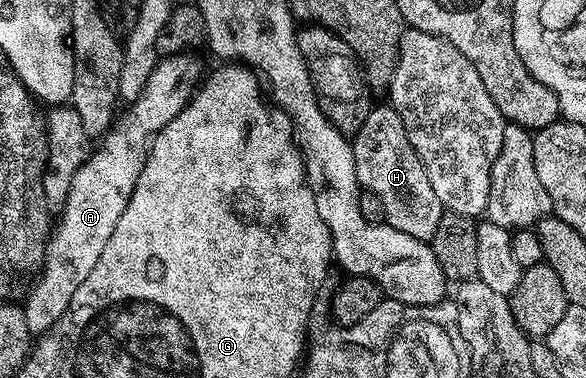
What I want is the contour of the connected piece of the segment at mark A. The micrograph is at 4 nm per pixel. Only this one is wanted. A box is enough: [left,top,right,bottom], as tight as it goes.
[22,52,203,335]

